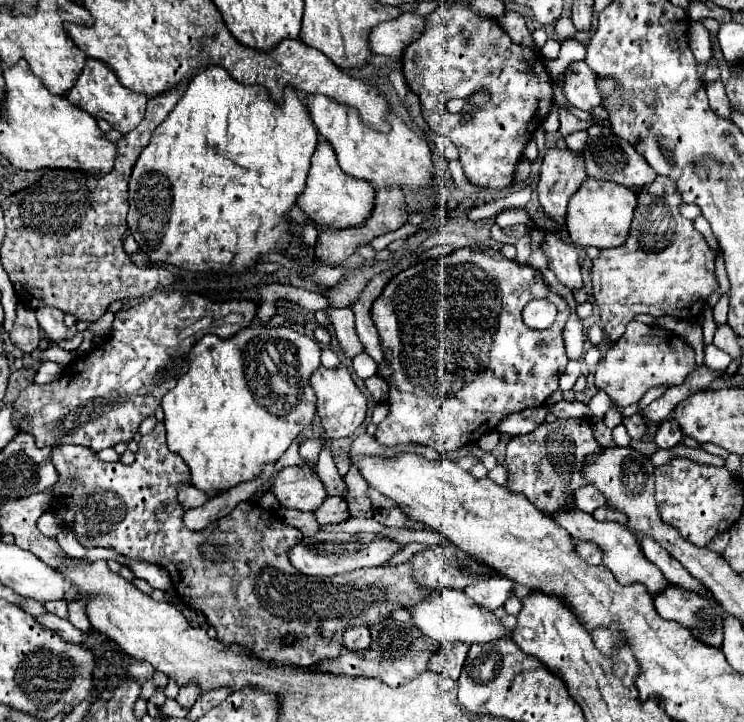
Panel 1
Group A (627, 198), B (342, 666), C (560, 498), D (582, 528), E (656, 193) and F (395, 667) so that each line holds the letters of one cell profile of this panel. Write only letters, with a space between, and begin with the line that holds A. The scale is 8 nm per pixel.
A
B F
C
D
E

